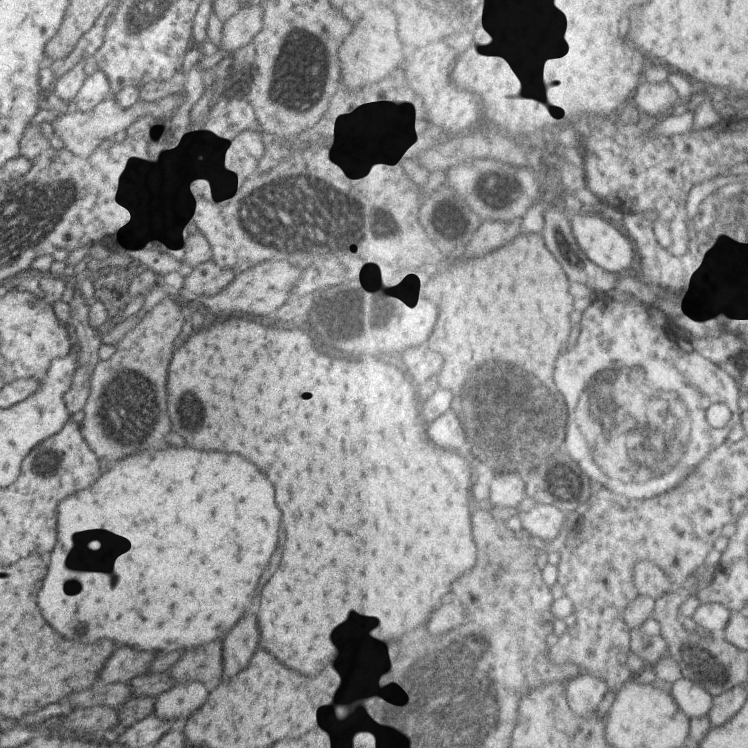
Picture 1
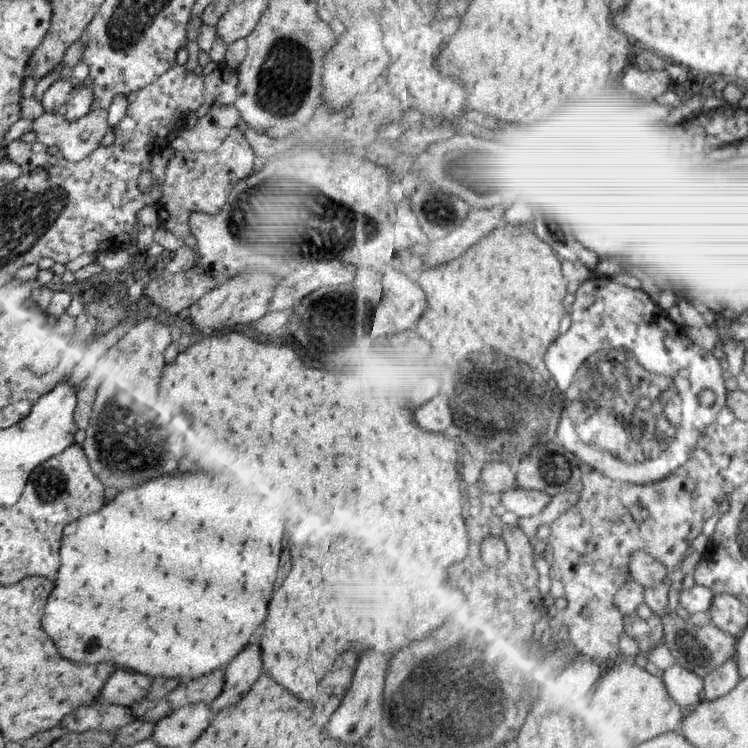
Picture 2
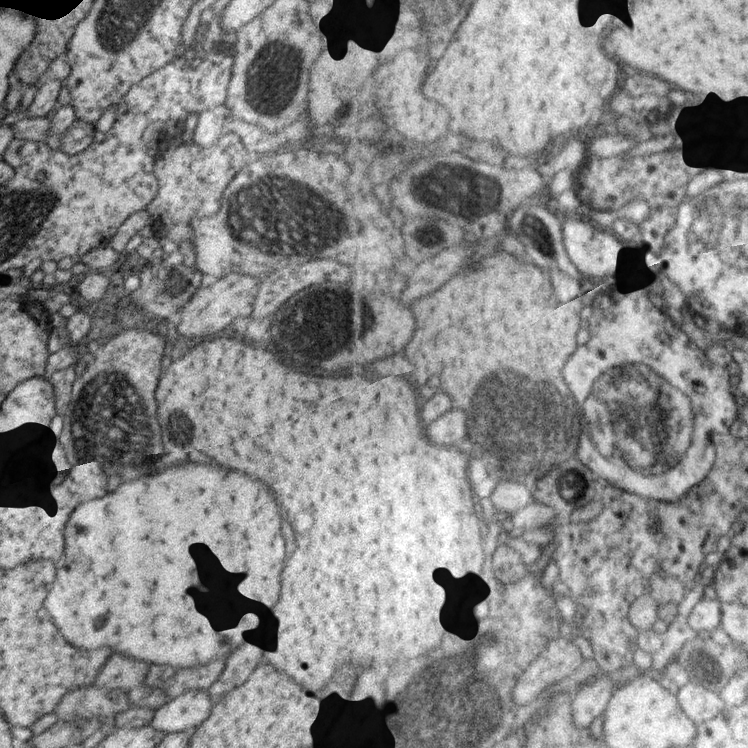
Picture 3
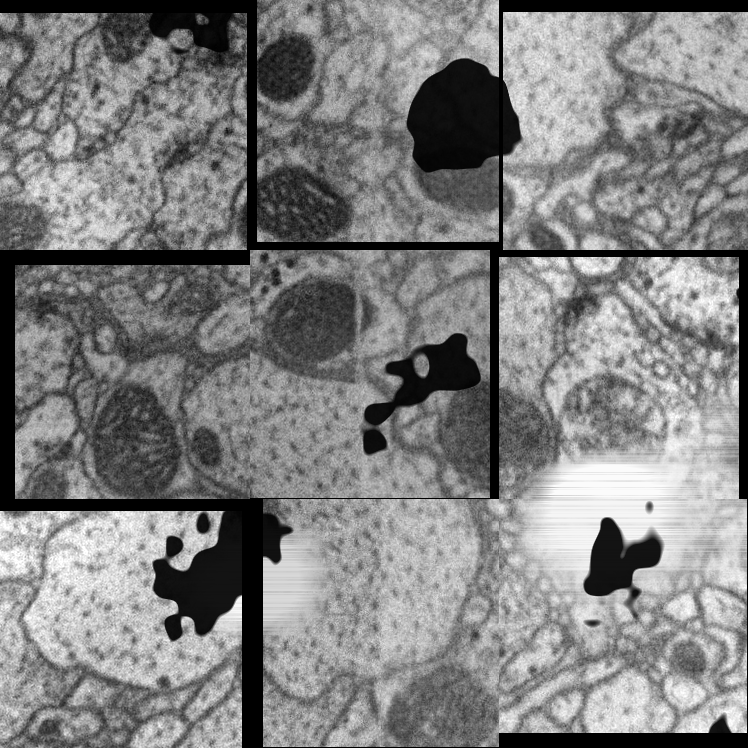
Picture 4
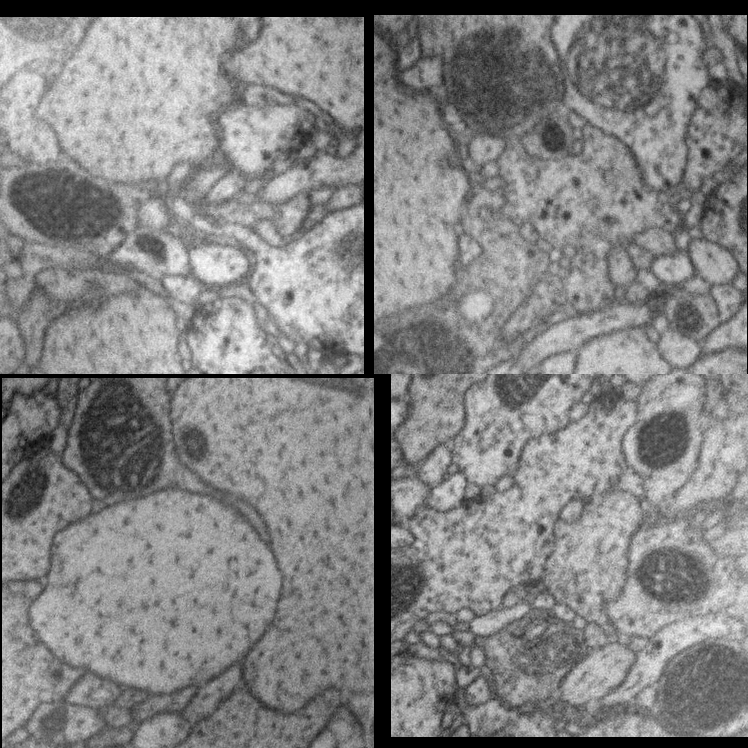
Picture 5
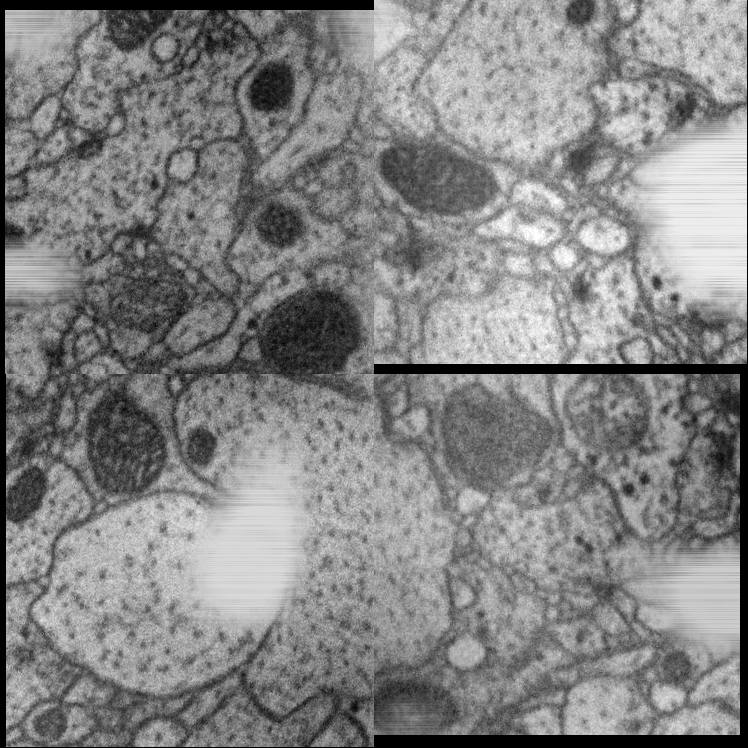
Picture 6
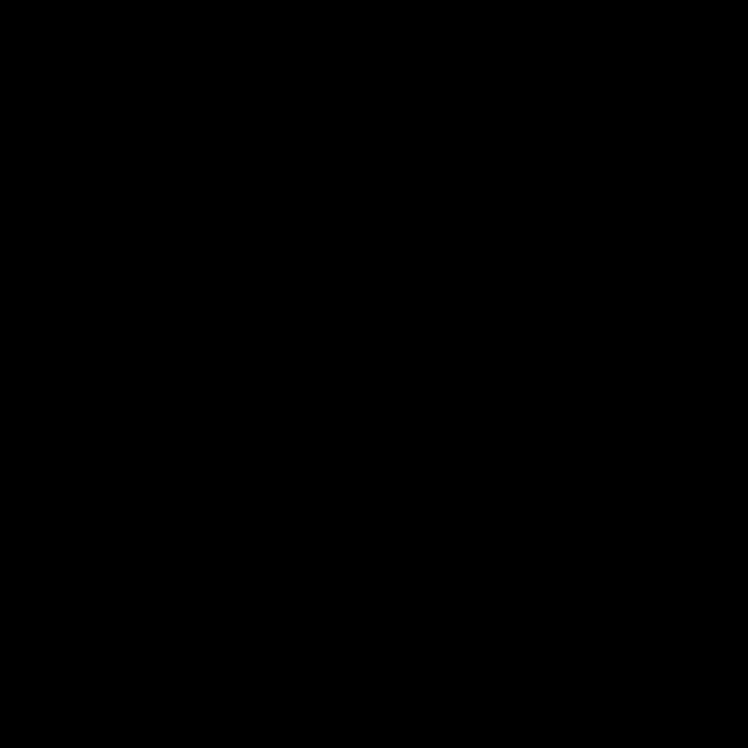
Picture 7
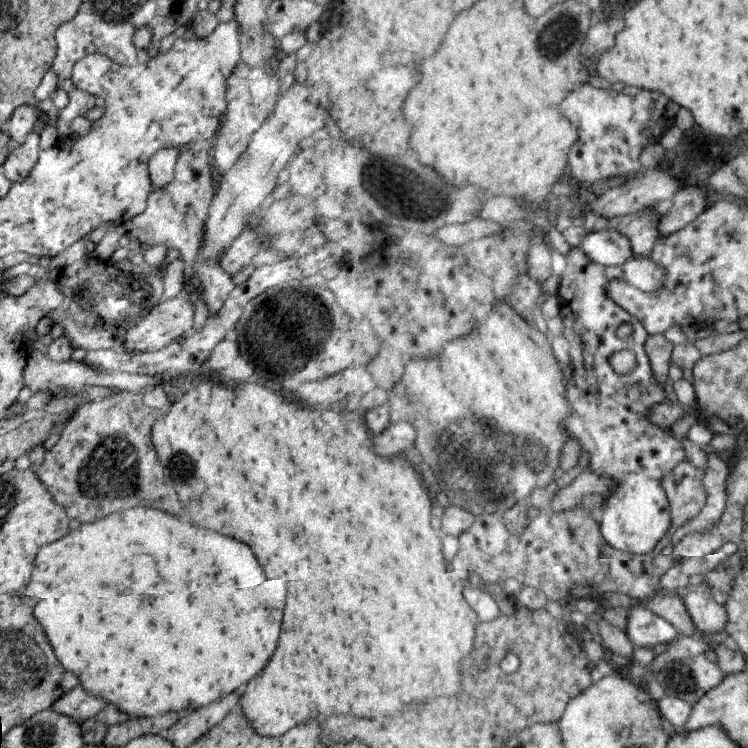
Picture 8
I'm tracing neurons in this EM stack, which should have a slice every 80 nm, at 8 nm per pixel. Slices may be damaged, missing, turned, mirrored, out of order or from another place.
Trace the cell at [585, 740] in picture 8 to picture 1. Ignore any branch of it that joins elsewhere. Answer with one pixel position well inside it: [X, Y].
[644, 722]

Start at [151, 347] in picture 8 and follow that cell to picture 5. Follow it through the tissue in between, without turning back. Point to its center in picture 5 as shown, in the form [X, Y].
[601, 670]

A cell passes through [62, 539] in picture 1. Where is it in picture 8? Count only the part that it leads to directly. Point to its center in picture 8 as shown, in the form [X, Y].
[107, 613]

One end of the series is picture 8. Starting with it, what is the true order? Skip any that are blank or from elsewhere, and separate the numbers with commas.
8, 6, 5, 4, 3, 2, 1

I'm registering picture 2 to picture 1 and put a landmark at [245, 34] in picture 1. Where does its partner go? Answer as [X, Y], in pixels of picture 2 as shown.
[237, 39]

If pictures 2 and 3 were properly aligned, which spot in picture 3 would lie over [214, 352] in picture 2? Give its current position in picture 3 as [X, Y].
[210, 350]

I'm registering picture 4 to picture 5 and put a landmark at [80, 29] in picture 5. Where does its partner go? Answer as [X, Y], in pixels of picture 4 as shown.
[472, 4]

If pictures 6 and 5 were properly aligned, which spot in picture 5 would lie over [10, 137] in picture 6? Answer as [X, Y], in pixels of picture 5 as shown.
[397, 489]

